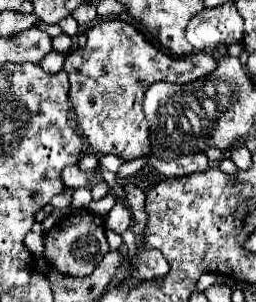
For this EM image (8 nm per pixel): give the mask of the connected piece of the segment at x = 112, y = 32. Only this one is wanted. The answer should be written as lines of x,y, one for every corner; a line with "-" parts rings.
103,20
87,32
87,44
65,56
63,70
71,80
73,120
85,144
95,154
115,154
125,162
145,156
147,120
143,116
143,94
155,82
167,80
187,84
211,74
217,62
211,54
195,52
187,58
165,54
131,22

